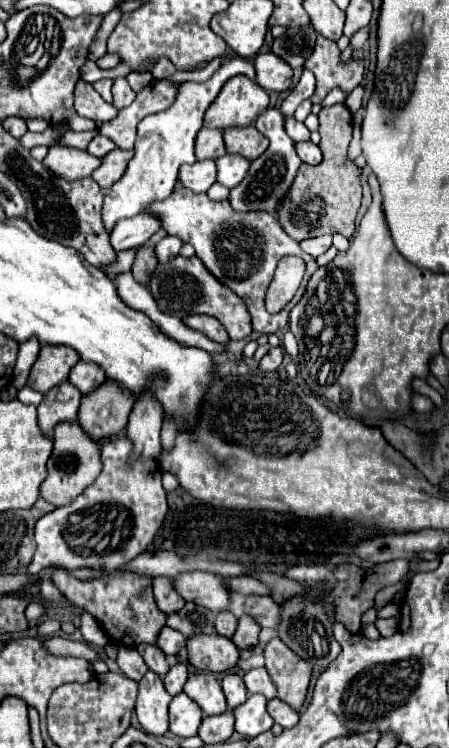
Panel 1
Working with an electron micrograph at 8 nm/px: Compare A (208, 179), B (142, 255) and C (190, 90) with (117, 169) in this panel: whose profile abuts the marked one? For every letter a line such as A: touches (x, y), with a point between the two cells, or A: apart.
A: apart
B: apart
C: touches (123, 172)

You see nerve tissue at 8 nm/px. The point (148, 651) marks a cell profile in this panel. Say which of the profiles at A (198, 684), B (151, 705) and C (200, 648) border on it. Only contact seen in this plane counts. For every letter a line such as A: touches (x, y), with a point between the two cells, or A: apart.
A: apart
B: touches (155, 672)
C: apart

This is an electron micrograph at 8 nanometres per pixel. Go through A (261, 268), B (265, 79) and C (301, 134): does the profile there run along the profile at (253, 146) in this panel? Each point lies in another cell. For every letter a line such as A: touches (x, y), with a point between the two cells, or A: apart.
A: apart
B: apart
C: apart

